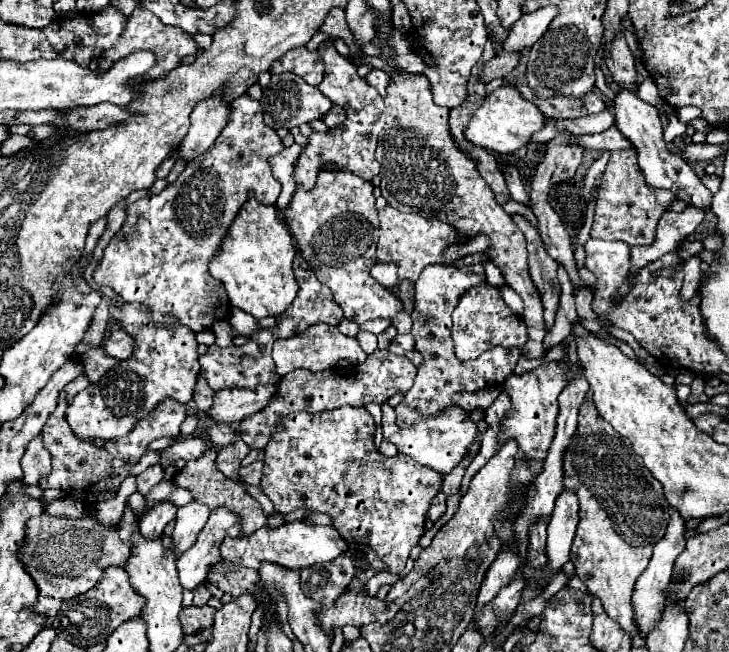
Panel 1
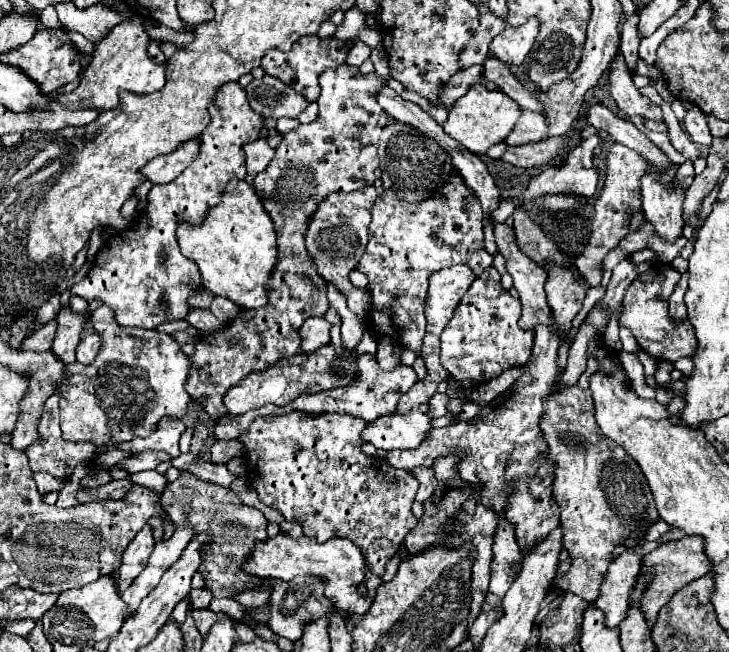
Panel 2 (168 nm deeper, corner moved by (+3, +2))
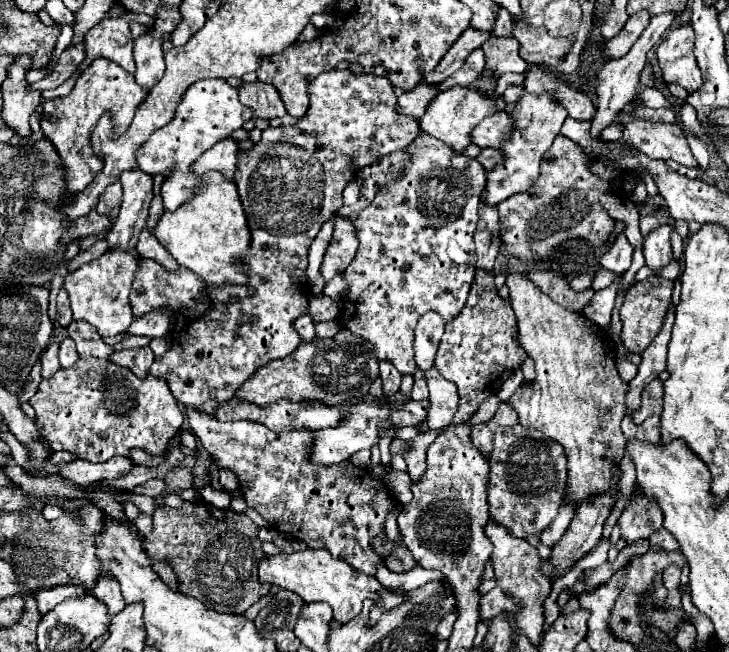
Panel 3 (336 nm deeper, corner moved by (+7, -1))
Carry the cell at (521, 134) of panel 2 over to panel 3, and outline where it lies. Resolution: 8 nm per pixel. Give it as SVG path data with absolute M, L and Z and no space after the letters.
M502 110L496 116L482 120L480 126L476 126L476 132L472 132L472 142L478 144L480 148L500 148L504 142L512 140L512 132L514 116Z

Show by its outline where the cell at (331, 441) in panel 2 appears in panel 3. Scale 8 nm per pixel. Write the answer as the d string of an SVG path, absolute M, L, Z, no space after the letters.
M188 408L186 414L192 434L216 458L220 468L228 468L238 476L244 500L272 528L302 540L308 548L328 548L332 556L348 560L358 572L376 574L384 560L374 552L372 540L384 534L386 516L398 508L384 480L374 478L368 468L358 468L350 460L332 466L314 464L310 460L312 430L272 432L250 420L222 424L194 408Z

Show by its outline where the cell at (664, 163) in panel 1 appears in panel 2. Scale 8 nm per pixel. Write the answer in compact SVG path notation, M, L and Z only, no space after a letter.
M648 167L642 177L642 209L646 221L654 227L656 235L668 243L674 243L682 237L682 201L684 191L668 189L668 183L656 181L658 169Z

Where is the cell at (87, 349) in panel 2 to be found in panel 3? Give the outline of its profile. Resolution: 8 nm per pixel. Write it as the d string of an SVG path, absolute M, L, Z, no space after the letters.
M64 338L60 342L60 364L62 368L72 368L78 360L78 352L76 352L76 344L72 344L72 338Z

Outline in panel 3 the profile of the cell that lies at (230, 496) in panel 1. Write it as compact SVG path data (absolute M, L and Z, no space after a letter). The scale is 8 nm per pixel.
M196 500L184 504L180 508L160 506L156 508L154 516L154 530L144 540L144 550L154 556L156 560L168 560L172 570L178 576L180 592L202 600L206 608L212 608L216 612L228 612L228 614L244 614L258 598L268 594L270 586L258 582L258 562L264 558L260 538L258 538L258 526L242 512L234 512L232 508L216 508L214 504Z

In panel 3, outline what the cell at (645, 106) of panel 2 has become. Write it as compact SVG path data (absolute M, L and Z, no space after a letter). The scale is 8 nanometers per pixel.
M634 116L630 122L624 124L622 140L630 140L646 156L658 160L676 160L684 166L698 166L678 124L650 122Z

